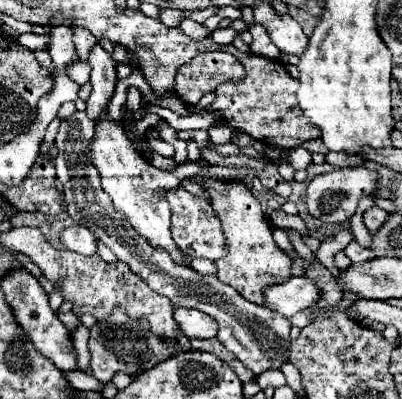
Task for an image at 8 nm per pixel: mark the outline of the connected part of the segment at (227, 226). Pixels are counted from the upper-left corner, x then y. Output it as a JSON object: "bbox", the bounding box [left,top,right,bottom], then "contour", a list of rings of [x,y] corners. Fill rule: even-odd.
{"bbox":[202,179,292,305],"contour":[[[202,179],[202,187],[212,197],[212,207],[216,211],[216,217],[222,223],[222,231],[228,247],[228,255],[214,263],[218,279],[234,287],[244,299],[256,305],[264,305],[264,287],[284,283],[284,279],[292,277],[290,257],[276,247],[272,239],[272,227],[262,213],[260,201],[252,195],[252,191],[244,183]]]}

